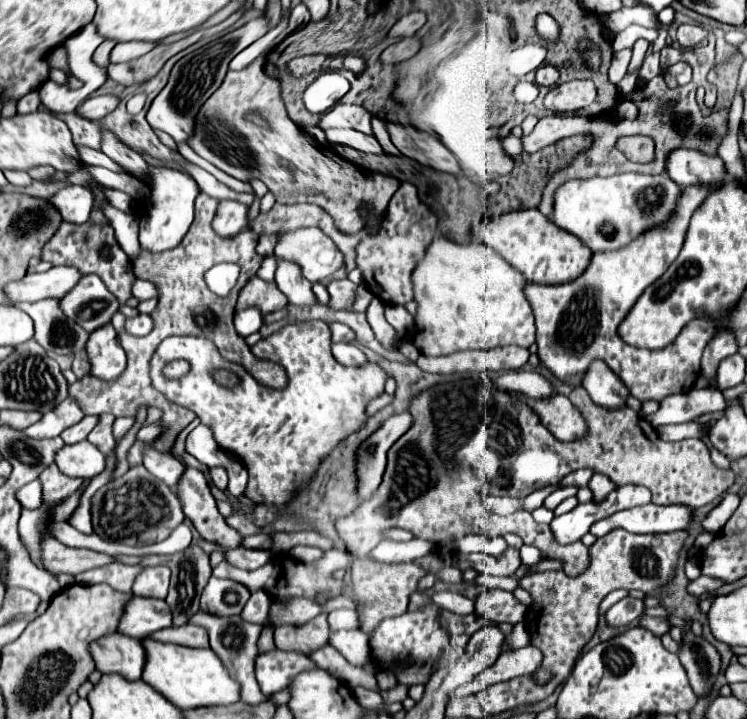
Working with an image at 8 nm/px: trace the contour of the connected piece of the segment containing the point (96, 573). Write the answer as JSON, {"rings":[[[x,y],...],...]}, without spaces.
{"rings":[[[111,563],[107,567],[99,567],[99,569],[91,569],[85,573],[79,573],[75,579],[81,585],[97,585],[97,583],[107,583],[111,587],[115,587],[121,593],[131,593],[135,575],[139,575],[139,571],[143,571],[141,565],[123,565],[123,563]]]}

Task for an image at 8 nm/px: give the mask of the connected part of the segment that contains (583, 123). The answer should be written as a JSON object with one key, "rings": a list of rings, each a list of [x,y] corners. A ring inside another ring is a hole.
{"rings":[[[651,79],[651,81],[635,87],[629,95],[619,95],[619,103],[603,115],[561,117],[561,119],[547,119],[545,117],[535,125],[535,129],[529,135],[521,137],[521,143],[523,143],[525,151],[539,151],[541,147],[547,147],[547,145],[563,139],[563,137],[571,137],[571,135],[591,135],[593,137],[591,147],[581,151],[573,159],[573,163],[569,163],[565,169],[555,171],[555,175],[551,175],[551,179],[547,181],[547,187],[543,189],[543,197],[541,197],[541,203],[537,209],[545,217],[549,217],[553,211],[555,189],[569,179],[587,179],[587,177],[595,177],[595,175],[609,177],[609,175],[625,173],[625,171],[661,175],[661,173],[665,173],[665,157],[675,147],[691,147],[691,149],[699,149],[699,151],[705,151],[709,155],[715,155],[725,133],[727,133],[727,113],[725,111],[713,111],[711,115],[703,117],[699,111],[699,105],[695,101],[691,83],[685,87],[669,89],[663,79]],[[665,101],[675,101],[675,107],[663,111]],[[621,135],[649,135],[655,141],[655,159],[651,163],[645,163],[645,165],[629,161],[615,147],[615,141]]]}

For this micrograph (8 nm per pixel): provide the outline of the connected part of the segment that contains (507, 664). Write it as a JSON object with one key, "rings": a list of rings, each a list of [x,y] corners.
{"rings":[[[529,645],[523,649],[513,649],[513,651],[503,651],[499,655],[499,665],[491,665],[487,671],[483,671],[477,679],[475,685],[463,685],[459,687],[453,697],[465,697],[465,695],[473,695],[489,685],[495,685],[499,681],[509,681],[515,677],[523,677],[523,675],[533,675],[539,667],[541,667],[541,659],[543,653]]]}

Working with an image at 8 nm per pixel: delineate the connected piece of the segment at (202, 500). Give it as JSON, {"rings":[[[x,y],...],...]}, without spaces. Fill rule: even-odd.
{"rings":[[[185,467],[183,479],[179,479],[177,491],[185,517],[193,523],[205,541],[211,541],[223,549],[235,549],[241,543],[241,535],[231,529],[223,515],[217,511],[217,503],[209,491],[203,473],[195,467]]]}

